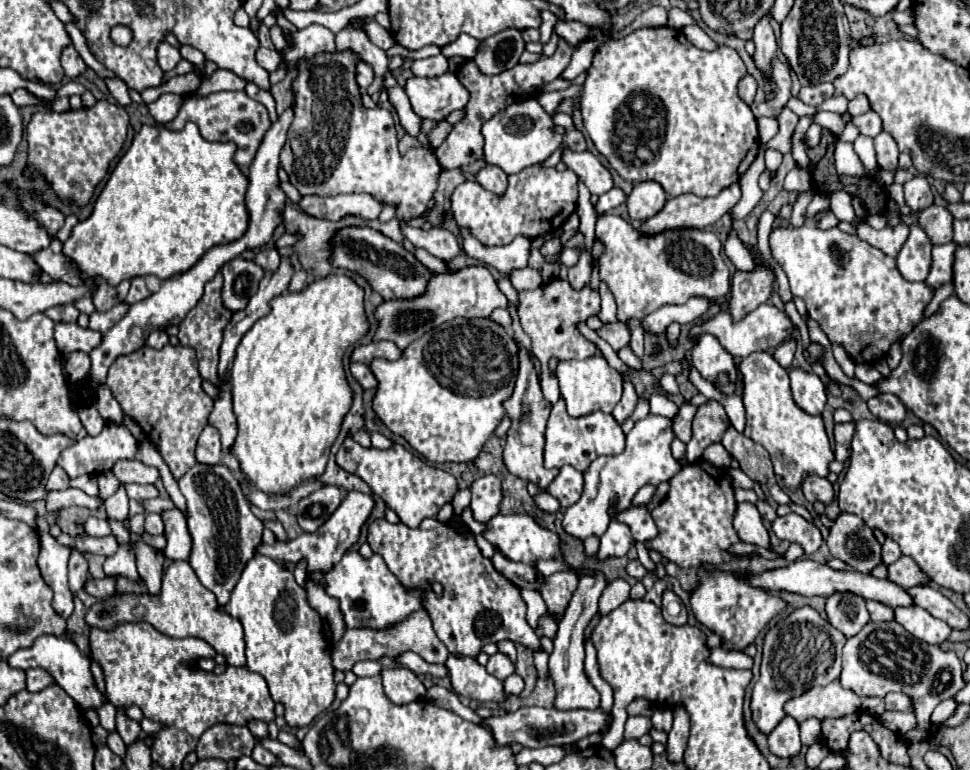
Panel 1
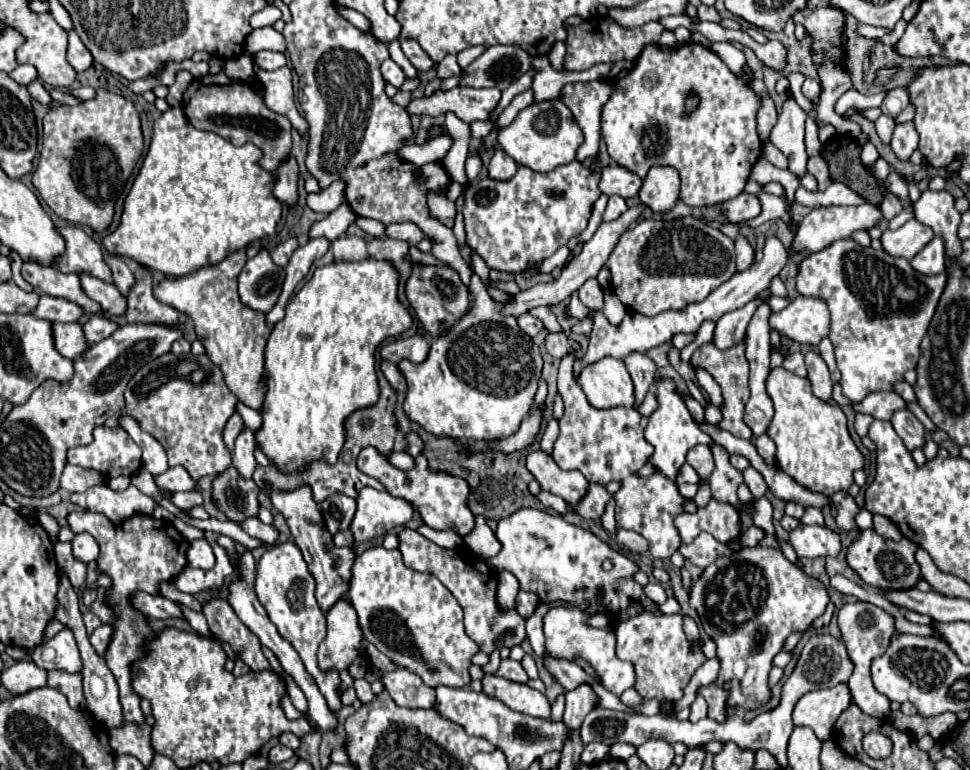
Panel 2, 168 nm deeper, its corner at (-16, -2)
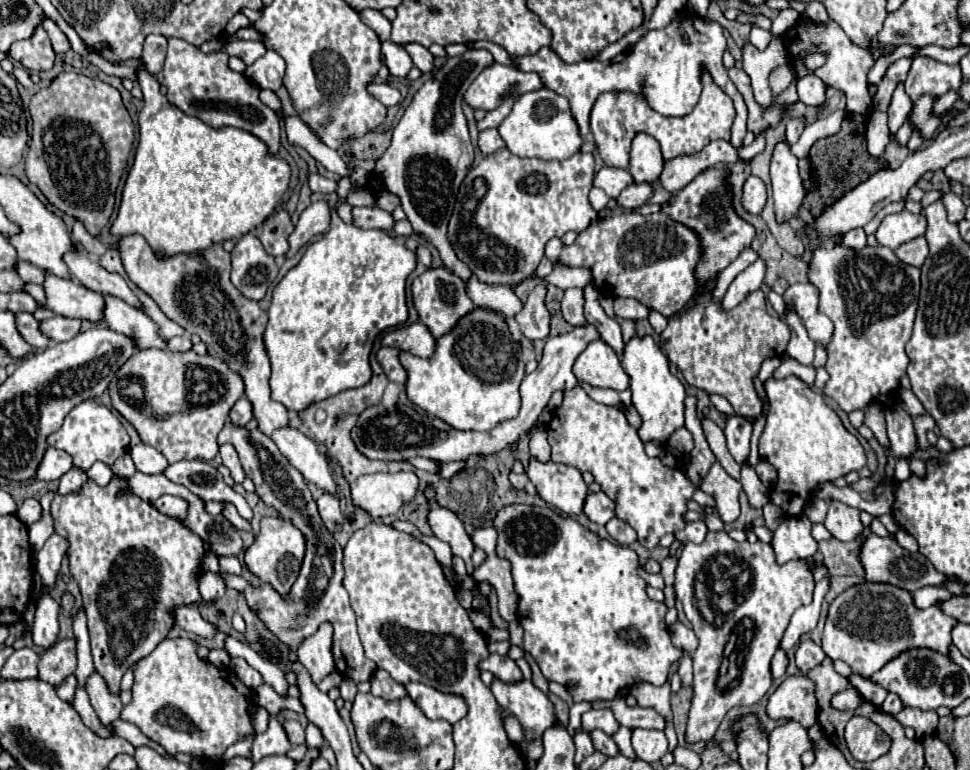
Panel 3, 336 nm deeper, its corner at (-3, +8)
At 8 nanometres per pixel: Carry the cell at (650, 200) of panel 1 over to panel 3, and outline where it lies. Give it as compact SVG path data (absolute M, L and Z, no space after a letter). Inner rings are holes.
M637 132L631 140L631 164L629 172L635 178L635 182L657 182L659 174L663 170L663 156L659 142L645 134Z

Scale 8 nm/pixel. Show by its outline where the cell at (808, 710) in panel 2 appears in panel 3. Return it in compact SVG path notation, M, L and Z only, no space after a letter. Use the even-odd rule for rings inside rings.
M789 676L769 696L767 716L773 720L797 720L805 728L817 720L815 686L807 676Z

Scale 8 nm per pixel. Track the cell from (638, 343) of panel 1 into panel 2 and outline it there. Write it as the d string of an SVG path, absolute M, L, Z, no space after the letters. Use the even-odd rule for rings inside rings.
M678 392L682 398L684 398L684 404L688 406L688 410L690 410L690 414L698 420L698 422L704 422L704 408L690 396L690 394L686 394L686 392Z

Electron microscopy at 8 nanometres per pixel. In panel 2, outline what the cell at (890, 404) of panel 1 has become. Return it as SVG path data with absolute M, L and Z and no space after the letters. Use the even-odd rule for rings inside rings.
M906 408L902 410L896 410L890 418L894 430L898 432L898 436L904 440L904 446L908 450L914 450L914 448L922 448L924 446L924 426L920 424L920 420Z

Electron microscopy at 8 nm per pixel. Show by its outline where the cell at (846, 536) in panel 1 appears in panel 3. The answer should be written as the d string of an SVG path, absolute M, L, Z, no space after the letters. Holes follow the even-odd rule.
M871 534L865 540L865 544L861 548L861 562L865 566L865 580L867 582L889 582L889 584L905 588L909 592L915 592L923 586L943 586L947 582L947 576L937 572L935 566L925 556L921 556L919 552L911 554L905 548L901 548L897 544L897 540L881 538L877 534Z

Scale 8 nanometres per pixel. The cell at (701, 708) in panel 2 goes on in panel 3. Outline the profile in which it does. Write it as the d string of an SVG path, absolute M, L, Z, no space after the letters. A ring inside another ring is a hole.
M683 656L679 662L679 676L683 684L691 684L693 672L691 672L691 656Z

